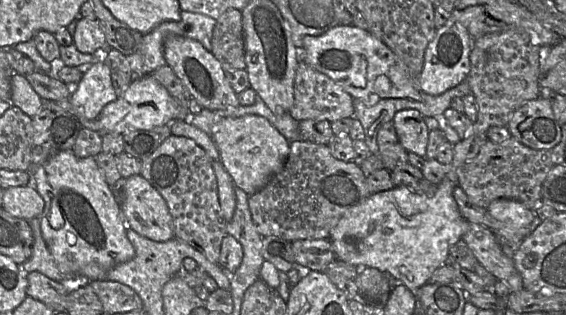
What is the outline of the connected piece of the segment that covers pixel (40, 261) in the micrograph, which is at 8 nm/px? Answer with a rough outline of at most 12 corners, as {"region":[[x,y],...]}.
{"region":[[40,219],[28,221],[34,243],[24,273],[41,272],[68,288],[87,285],[85,277],[66,277],[43,238]]}

